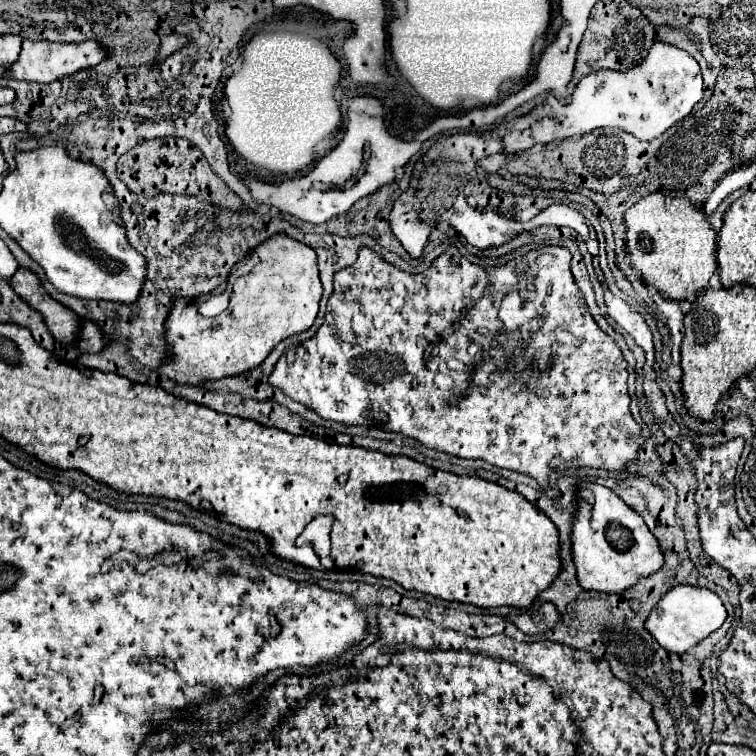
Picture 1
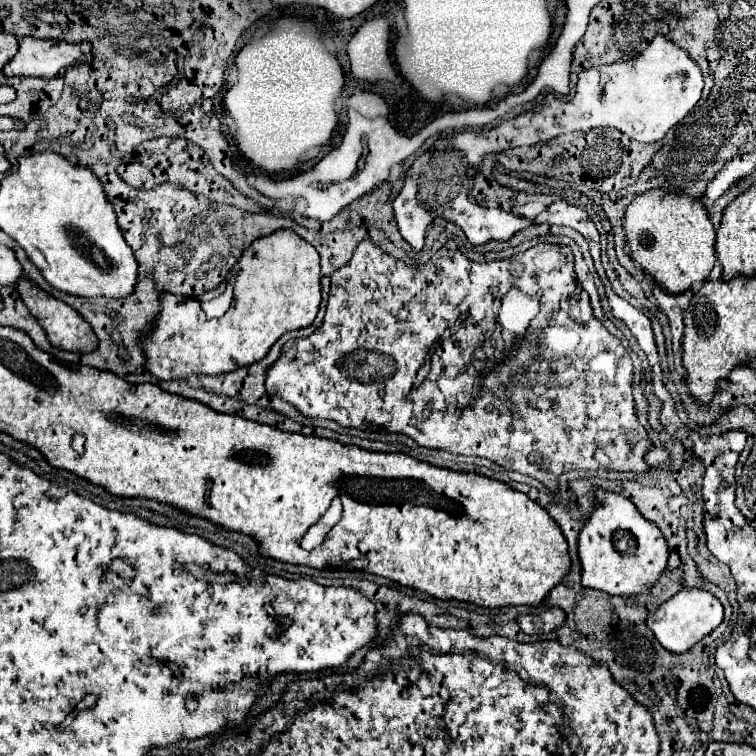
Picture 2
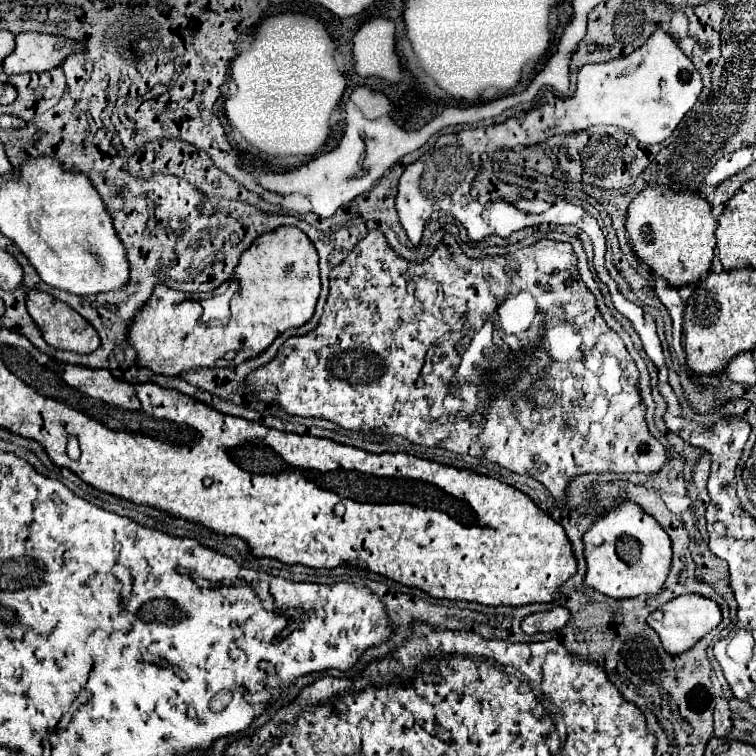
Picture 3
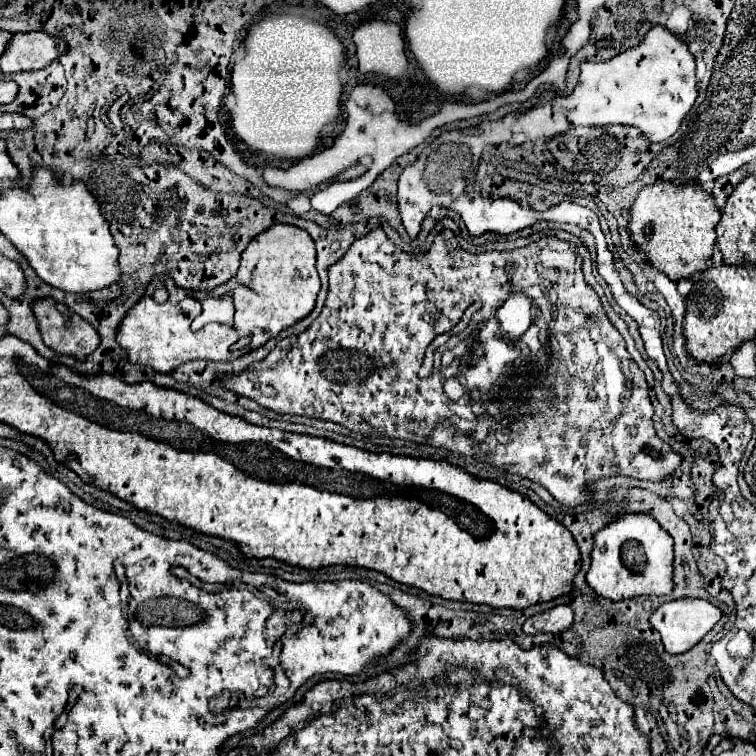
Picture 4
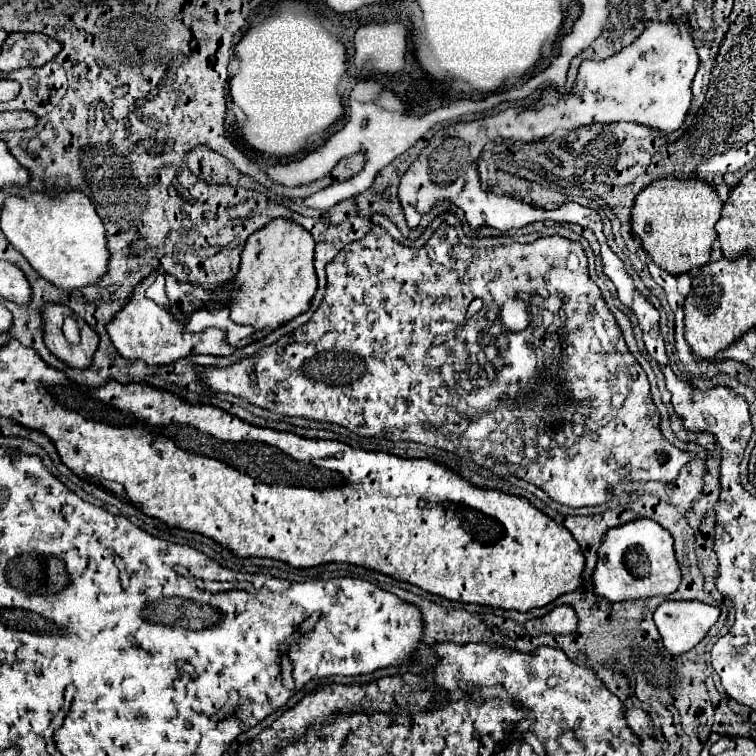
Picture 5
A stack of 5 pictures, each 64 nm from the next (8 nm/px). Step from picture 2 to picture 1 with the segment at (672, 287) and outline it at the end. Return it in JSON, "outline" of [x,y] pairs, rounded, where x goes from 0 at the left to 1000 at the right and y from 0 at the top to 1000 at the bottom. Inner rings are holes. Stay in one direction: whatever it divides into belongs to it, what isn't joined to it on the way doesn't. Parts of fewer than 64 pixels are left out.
{"outline":[[[865,254],[852,259],[836,275],[831,275],[825,283],[825,291],[831,299],[828,328],[833,336],[833,349],[847,360],[854,376],[865,378],[884,397],[894,397],[894,399],[910,397],[921,386],[937,378],[937,370],[950,354],[947,352],[947,307],[942,304],[929,278],[923,278],[918,270],[913,270],[905,262],[881,262],[878,257]]]}

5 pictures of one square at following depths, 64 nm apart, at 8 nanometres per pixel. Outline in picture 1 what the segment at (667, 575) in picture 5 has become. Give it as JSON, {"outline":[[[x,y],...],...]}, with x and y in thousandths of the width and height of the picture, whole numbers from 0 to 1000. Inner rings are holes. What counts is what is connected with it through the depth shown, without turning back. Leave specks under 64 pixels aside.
{"outline":[[[778,640],[786,651],[786,667],[762,659],[765,669],[757,685],[757,741],[762,746],[762,765],[772,780],[802,786],[825,783],[849,762],[870,757],[878,746],[870,714],[857,701],[854,690],[810,648],[794,640]]]}

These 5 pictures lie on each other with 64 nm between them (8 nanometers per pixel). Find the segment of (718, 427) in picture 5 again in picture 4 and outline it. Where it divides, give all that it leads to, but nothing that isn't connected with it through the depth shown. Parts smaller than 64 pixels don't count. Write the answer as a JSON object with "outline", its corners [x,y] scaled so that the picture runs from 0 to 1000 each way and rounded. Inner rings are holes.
{"outline":[[[878,487],[876,492],[876,516],[886,524],[889,529],[889,561],[892,566],[899,569],[899,574],[910,582],[915,579],[931,579],[937,585],[942,585],[950,595],[950,608],[952,614],[958,614],[958,619],[976,619],[979,606],[984,601],[984,593],[995,577],[995,561],[992,553],[984,548],[984,542],[979,537],[963,537],[963,534],[952,534],[947,542],[942,542],[937,550],[926,550],[923,545],[915,545],[905,529],[897,524],[897,511],[892,508],[884,487]]]}

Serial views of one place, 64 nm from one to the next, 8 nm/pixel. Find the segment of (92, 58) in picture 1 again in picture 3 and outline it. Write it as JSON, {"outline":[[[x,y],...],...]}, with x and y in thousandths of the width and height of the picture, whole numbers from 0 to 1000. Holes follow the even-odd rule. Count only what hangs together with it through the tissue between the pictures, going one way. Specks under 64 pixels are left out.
{"outline":[[[32,42],[21,48],[21,63],[5,79],[5,95],[8,98],[63,95],[74,87],[82,87],[87,74],[108,66],[111,61],[106,56],[82,48]]]}

